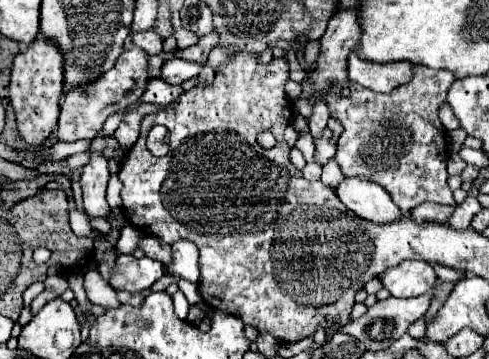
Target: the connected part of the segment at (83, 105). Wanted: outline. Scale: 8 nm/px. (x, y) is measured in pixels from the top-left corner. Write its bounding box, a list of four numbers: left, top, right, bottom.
[56,46,150,142]

